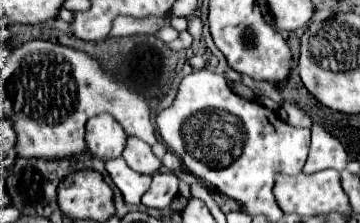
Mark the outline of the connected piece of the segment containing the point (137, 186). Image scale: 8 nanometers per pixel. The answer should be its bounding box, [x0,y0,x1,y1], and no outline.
[105,157,151,205]

